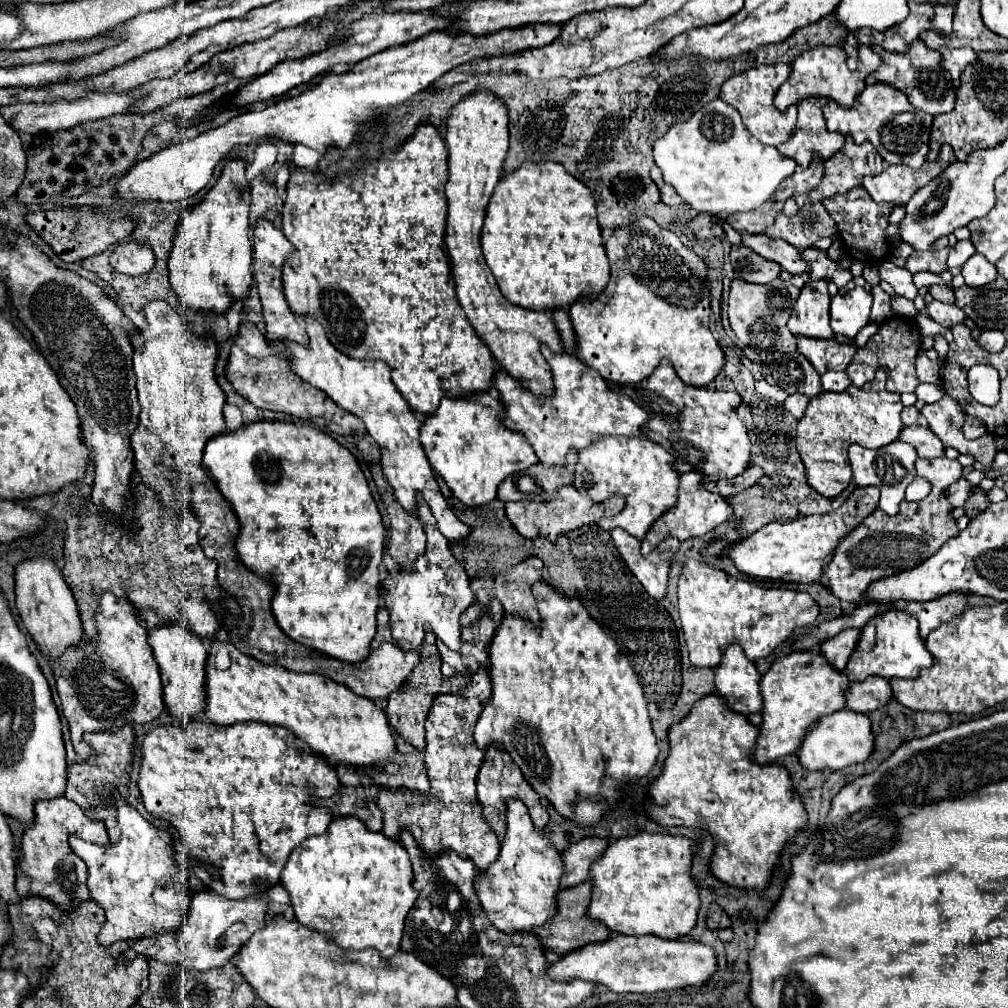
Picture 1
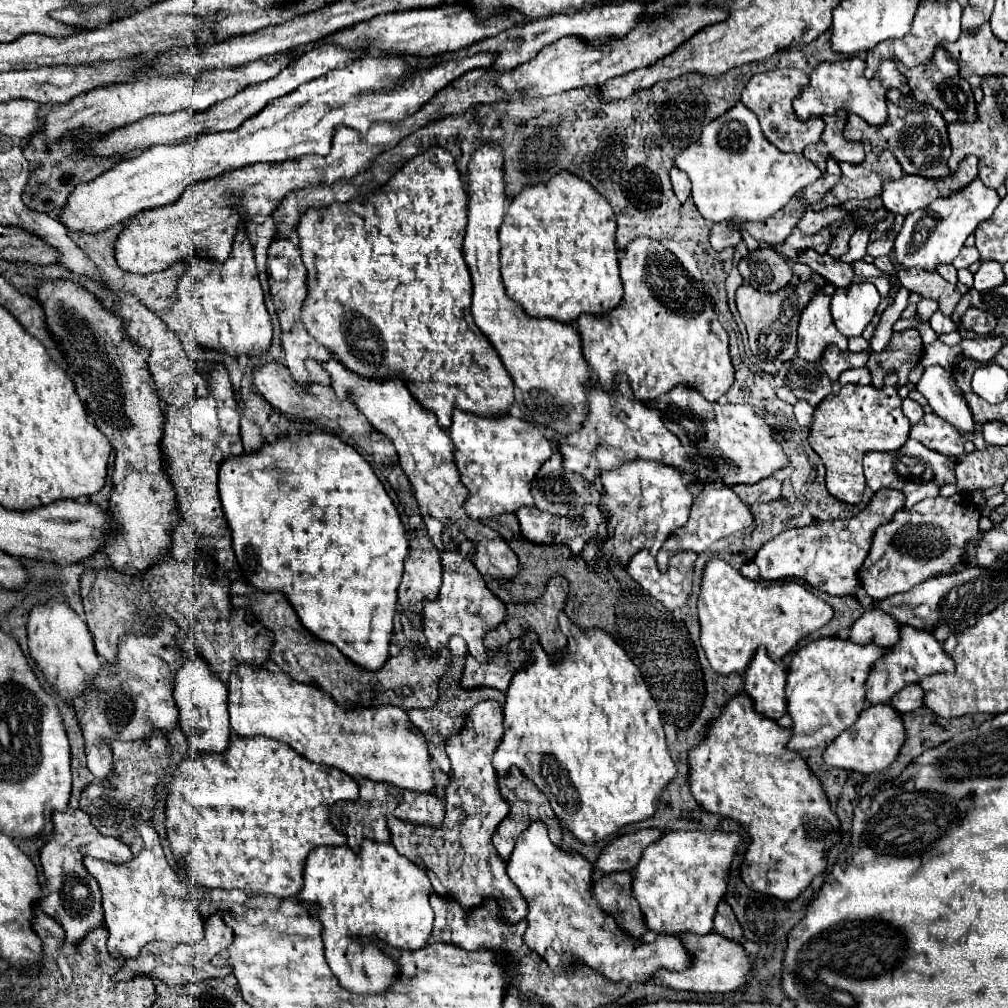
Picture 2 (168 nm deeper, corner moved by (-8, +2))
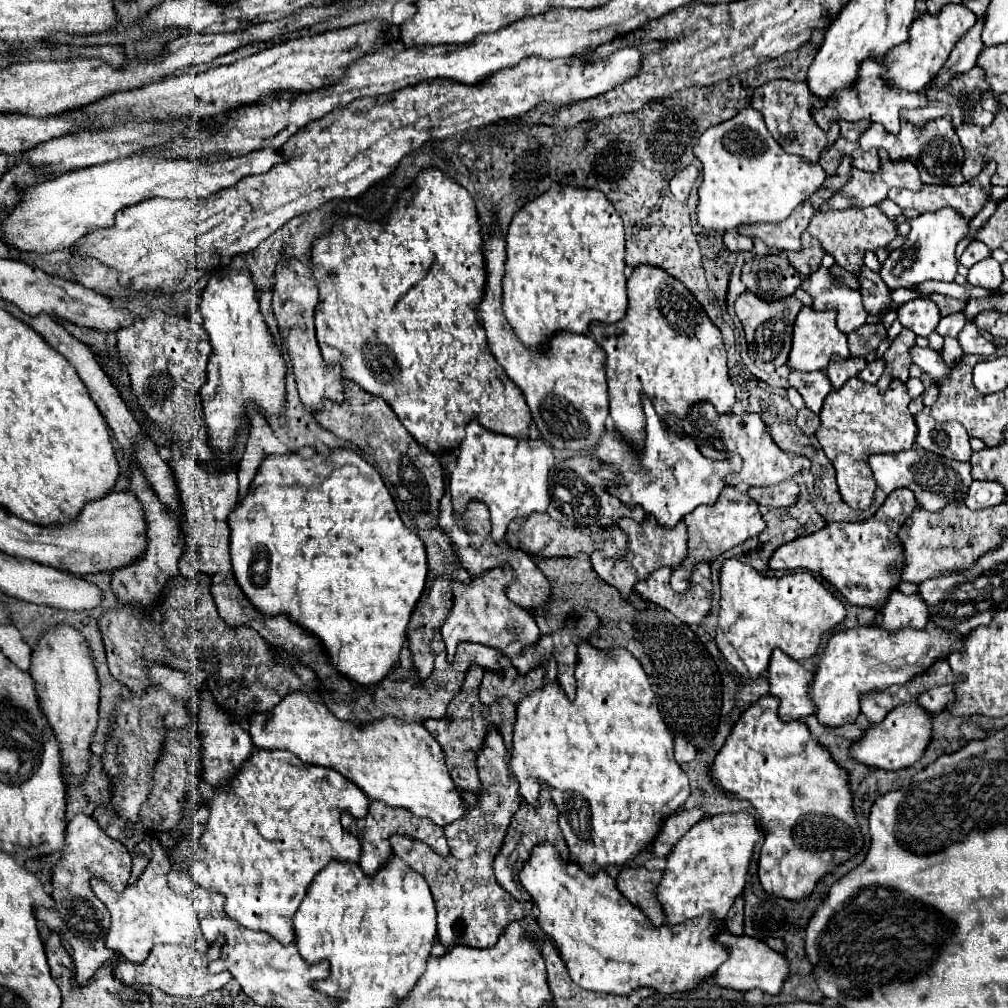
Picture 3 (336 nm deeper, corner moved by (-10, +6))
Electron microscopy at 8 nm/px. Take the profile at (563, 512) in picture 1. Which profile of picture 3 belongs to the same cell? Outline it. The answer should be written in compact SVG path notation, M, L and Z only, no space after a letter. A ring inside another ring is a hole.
M545 513L543 515L533 515L529 519L515 519L511 525L509 525L509 533L505 537L505 541L515 547L515 549L523 549L527 555L533 553L535 557L541 557L541 559L549 559L549 557L575 557L577 553L587 553L591 555L593 551L599 549L599 537L587 537L587 535L581 535L579 531L575 529L565 529L563 525L559 525L555 519L547 517Z

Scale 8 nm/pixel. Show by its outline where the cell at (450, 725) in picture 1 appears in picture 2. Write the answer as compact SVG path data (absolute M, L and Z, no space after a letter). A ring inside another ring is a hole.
M479 701L467 711L463 729L447 739L445 751L451 761L451 775L445 787L447 811L441 827L417 825L397 817L387 817L387 823L395 849L427 873L437 895L453 897L465 909L481 905L485 897L497 897L507 921L517 923L527 915L527 905L507 875L507 861L497 857L491 841L499 823L509 813L509 805L497 787L497 771L491 765L493 749L503 735L501 721L503 707L499 701Z

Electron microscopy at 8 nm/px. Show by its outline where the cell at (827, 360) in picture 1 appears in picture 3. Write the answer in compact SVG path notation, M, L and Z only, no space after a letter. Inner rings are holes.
M833 357L829 367L827 367L827 377L831 381L831 385L835 389L843 387L851 377L857 377L859 371L863 371L863 367L867 365L865 359L861 357L849 357L849 359L841 359L841 357Z

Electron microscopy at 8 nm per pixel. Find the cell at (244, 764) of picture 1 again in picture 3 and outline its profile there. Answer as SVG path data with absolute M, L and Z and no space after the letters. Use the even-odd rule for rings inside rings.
M253 751L251 759L243 765L237 777L221 789L205 805L211 815L203 831L201 851L195 855L189 871L192 879L201 887L225 895L225 913L243 927L265 931L279 943L295 943L293 915L307 895L313 877L325 869L331 861L359 863L361 845L359 839L341 829L341 811L351 813L355 819L367 815L369 799L357 789L355 783L341 777L341 773L307 765L285 751Z

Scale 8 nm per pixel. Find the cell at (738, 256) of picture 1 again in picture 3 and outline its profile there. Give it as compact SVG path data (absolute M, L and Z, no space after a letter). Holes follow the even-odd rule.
M783 253L753 257L743 265L741 281L745 283L747 291L755 293L763 301L785 299L793 295L801 285L799 273L791 269Z

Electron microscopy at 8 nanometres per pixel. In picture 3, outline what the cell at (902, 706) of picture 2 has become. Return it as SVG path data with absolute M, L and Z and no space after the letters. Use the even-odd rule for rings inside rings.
M939 685L929 689L919 697L919 705L931 713L943 711L949 703L955 701L955 687L953 685Z

